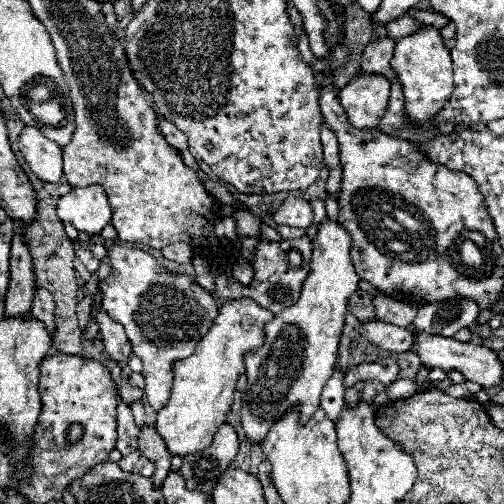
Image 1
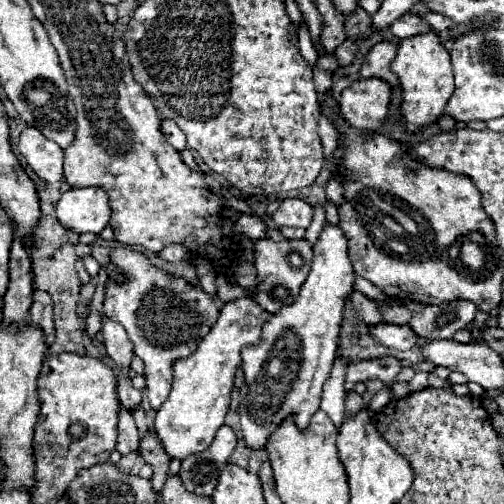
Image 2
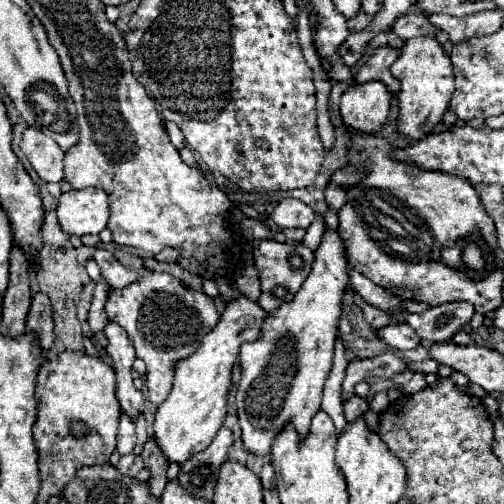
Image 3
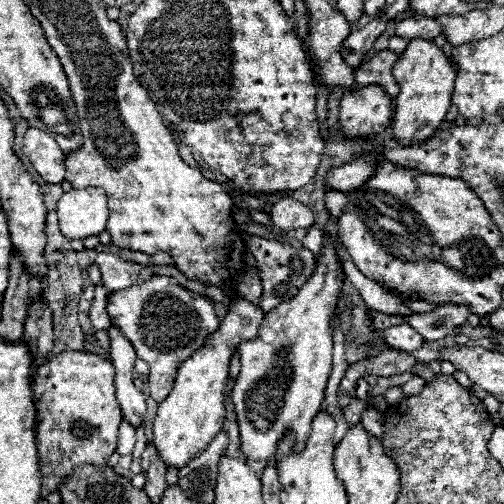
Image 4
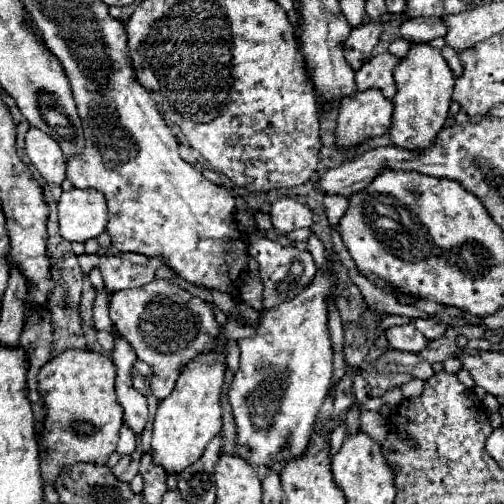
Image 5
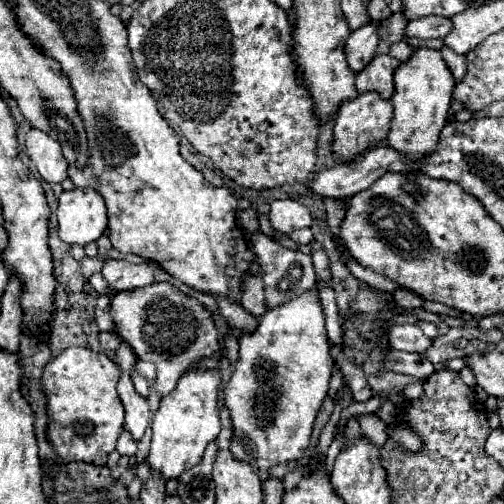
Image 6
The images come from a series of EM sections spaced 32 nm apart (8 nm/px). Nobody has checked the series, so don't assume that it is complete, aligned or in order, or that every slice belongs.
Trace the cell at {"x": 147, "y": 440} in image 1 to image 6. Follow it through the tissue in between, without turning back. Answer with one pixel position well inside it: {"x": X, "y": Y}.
{"x": 153, "y": 494}

